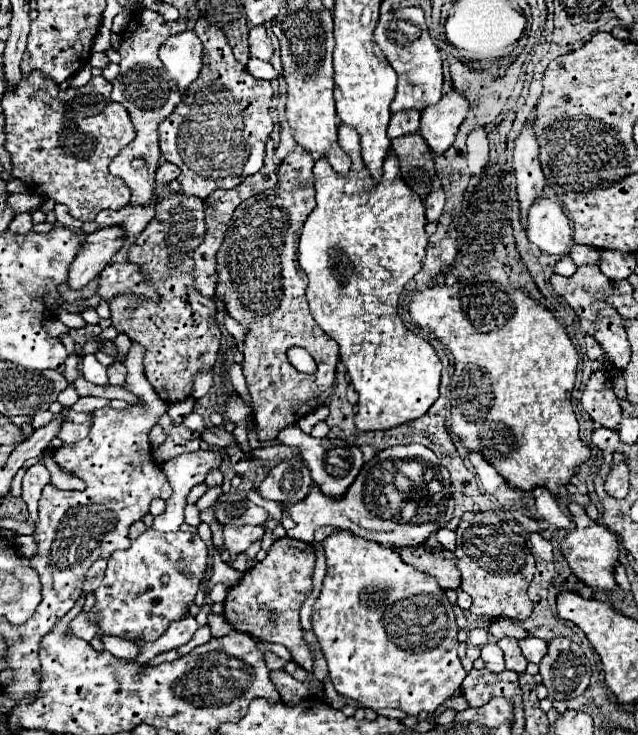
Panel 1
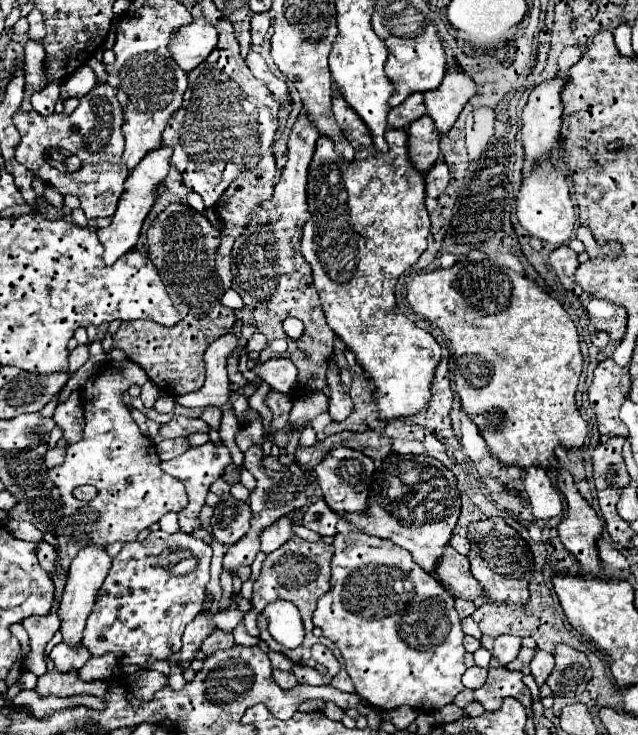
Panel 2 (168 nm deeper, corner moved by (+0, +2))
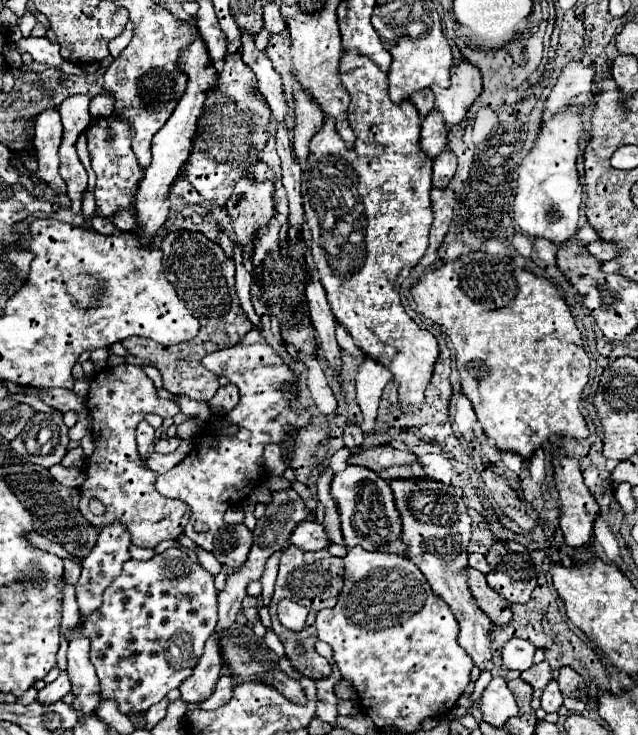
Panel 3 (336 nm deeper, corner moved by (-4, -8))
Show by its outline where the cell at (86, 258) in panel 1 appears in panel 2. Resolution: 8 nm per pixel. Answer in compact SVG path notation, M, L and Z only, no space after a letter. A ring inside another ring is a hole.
M160 146L160 150L156 152L148 152L148 156L144 160L140 160L140 164L130 172L130 176L126 178L126 190L124 190L124 196L120 198L118 202L118 210L116 214L112 216L112 224L106 226L106 228L100 228L96 230L98 234L98 240L100 244L106 248L104 250L104 264L112 266L120 256L124 256L126 252L130 252L140 236L140 228L142 228L142 222L144 218L148 216L150 208L154 206L154 188L166 178L168 174L168 168L170 168L170 156L172 156L172 150L168 146Z

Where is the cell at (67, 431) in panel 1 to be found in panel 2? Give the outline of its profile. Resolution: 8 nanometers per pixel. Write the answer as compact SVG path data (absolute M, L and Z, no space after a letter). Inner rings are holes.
M70 394L70 398L62 404L56 406L54 412L54 422L58 428L64 432L64 440L68 444L80 442L82 440L82 430L84 430L84 410L78 394Z

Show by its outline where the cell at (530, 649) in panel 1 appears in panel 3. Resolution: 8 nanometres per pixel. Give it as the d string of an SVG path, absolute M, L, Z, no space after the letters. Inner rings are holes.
M552 680L546 688L544 688L544 694L542 694L542 708L550 714L550 712L558 712L560 706L562 706L562 694L556 686L556 680Z

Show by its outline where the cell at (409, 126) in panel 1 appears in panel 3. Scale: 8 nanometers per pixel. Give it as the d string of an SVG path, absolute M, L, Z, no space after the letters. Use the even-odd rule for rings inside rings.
M430 88L426 90L418 90L416 94L410 96L410 100L414 102L414 106L418 108L420 116L426 116L432 108L434 108L434 92Z

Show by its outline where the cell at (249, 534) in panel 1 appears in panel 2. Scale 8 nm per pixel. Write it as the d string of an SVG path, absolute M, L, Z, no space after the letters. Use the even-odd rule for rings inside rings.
M284 516L284 518L276 520L270 528L264 528L260 532L260 550L270 554L276 548L280 548L284 544L284 540L288 540L288 536L292 536L290 526L292 526L292 518Z

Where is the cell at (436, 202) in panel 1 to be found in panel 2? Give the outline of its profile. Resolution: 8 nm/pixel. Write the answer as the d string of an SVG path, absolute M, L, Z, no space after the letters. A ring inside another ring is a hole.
M440 158L436 162L436 168L432 168L432 172L428 172L428 180L426 180L426 196L430 198L438 198L448 186L448 166L444 164L444 160Z

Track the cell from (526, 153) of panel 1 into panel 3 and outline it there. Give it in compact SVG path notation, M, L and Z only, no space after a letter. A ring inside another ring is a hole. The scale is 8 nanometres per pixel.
M580 60L568 62L546 100L544 118L550 118L552 114L556 114L556 110L560 110L560 106L566 106L566 104L582 104L582 106L586 102L592 104L594 78L596 78L594 66L586 66Z

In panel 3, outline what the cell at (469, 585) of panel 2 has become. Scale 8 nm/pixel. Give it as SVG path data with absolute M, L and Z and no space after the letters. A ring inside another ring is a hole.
M468 568L468 580L470 580L470 590L480 606L480 610L484 610L488 614L488 618L496 624L496 626L504 626L508 622L512 622L512 610L510 604L498 594L494 592L488 582L486 576L480 574L474 568Z

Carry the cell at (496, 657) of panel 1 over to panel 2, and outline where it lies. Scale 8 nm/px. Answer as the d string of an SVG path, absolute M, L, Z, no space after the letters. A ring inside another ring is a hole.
M498 636L494 640L494 648L492 648L492 656L502 664L506 666L508 662L512 662L518 654L518 648L520 648L520 638L518 636Z

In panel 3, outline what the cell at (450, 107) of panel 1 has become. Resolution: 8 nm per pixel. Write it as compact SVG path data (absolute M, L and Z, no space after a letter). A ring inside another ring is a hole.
M462 60L458 64L454 64L450 70L450 86L448 88L432 86L432 90L436 94L434 108L444 114L446 126L450 128L450 126L462 122L462 118L466 116L472 102L480 96L482 74L476 64Z

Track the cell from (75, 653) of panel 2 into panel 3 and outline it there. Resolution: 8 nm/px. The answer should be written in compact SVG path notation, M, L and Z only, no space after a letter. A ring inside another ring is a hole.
M62 672L60 676L58 676L58 680L54 680L52 684L46 684L46 688L42 688L40 692L38 692L38 702L42 702L42 704L54 704L54 702L58 702L58 700L62 700L68 692L70 692L70 680L68 680L68 674L66 672Z

